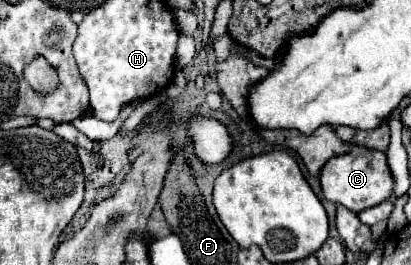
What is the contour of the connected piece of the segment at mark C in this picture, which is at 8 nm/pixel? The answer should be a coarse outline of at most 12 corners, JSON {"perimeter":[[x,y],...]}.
{"perimeter":[[352,147],[320,171],[328,201],[362,211],[390,199],[382,151]]}

